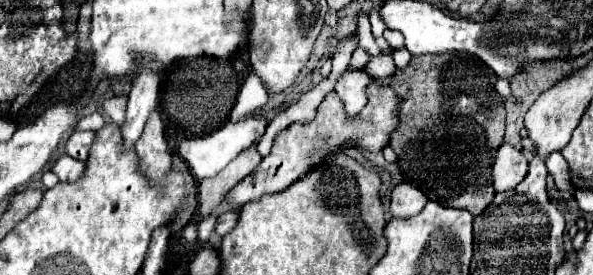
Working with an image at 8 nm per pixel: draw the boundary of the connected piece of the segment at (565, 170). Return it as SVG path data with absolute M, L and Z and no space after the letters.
M553 152L553 154L545 160L545 164L547 164L547 170L549 170L549 174L553 176L557 188L571 192L573 186L571 186L571 180L569 180L569 166L567 166L565 158L563 158L559 152Z

